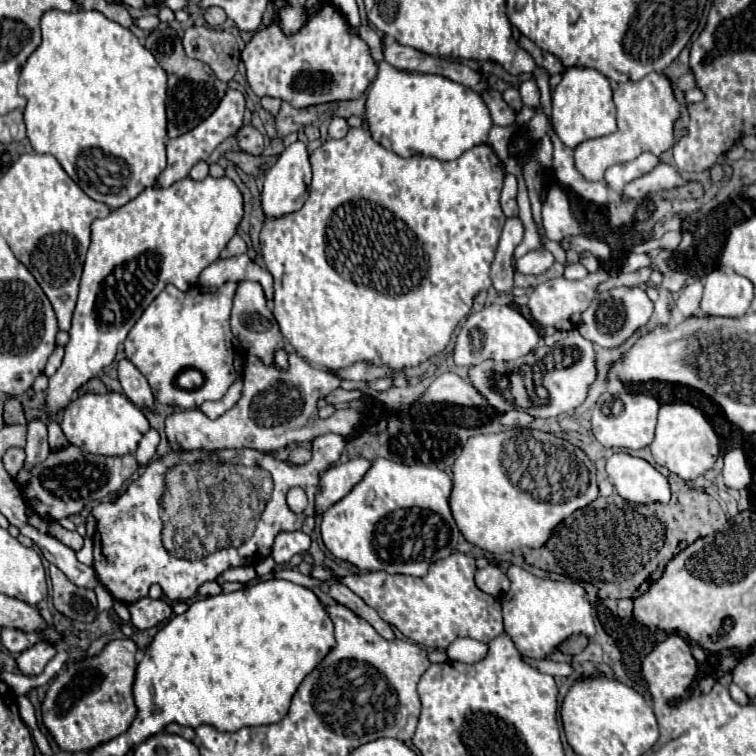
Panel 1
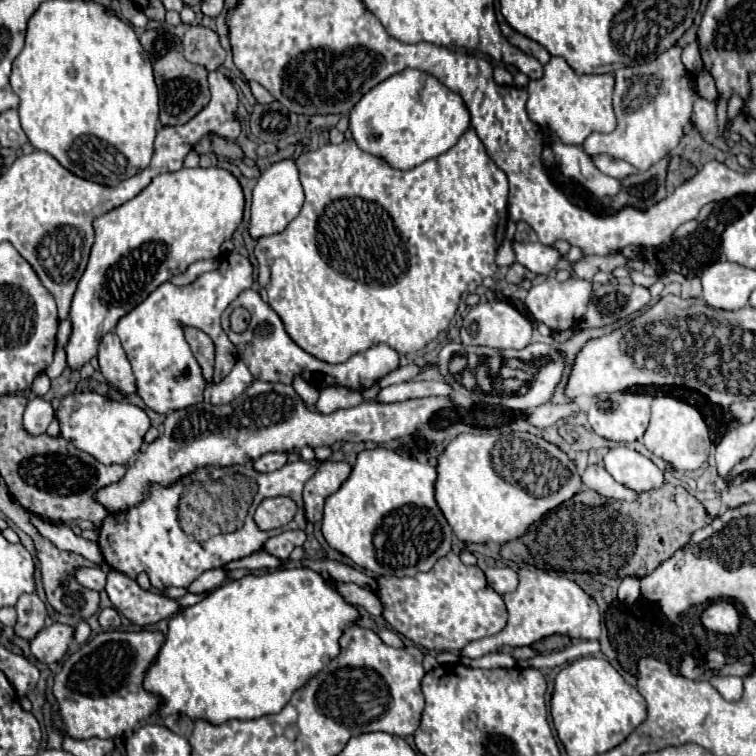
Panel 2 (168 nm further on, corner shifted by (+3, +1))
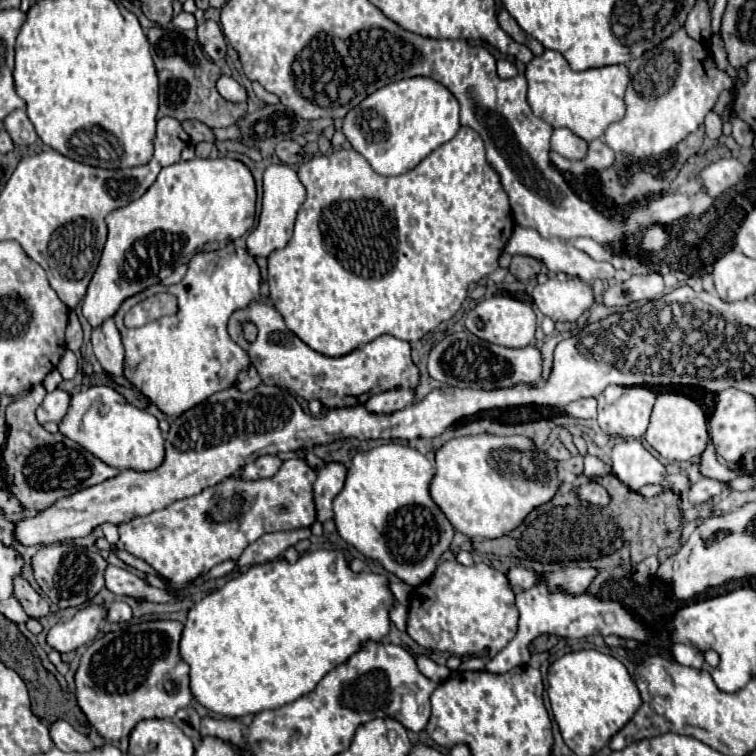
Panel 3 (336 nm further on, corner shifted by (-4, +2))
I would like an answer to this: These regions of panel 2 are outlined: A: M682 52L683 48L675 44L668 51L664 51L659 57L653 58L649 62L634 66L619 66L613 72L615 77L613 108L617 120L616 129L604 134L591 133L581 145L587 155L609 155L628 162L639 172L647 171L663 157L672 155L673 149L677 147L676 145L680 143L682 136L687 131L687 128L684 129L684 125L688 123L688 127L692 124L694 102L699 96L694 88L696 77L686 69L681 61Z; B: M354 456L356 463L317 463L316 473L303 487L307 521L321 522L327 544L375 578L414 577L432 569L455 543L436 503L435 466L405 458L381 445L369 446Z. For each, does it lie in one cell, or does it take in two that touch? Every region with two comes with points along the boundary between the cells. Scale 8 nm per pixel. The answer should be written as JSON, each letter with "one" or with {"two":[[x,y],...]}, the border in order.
{"A":"one","B":{"two":[[352,463],[349,475],[324,501],[321,521]]}}

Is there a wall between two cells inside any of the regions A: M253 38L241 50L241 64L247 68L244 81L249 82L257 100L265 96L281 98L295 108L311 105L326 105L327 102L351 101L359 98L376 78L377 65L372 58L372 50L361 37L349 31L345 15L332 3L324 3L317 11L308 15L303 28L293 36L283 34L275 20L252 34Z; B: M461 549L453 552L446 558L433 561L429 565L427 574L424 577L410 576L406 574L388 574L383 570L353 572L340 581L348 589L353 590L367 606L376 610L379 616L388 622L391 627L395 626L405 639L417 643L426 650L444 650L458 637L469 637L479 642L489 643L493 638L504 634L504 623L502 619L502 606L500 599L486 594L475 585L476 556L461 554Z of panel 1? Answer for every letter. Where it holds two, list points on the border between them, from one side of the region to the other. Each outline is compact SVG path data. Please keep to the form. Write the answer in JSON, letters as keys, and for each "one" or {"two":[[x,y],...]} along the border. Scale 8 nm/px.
{"A":"one","B":"one"}

